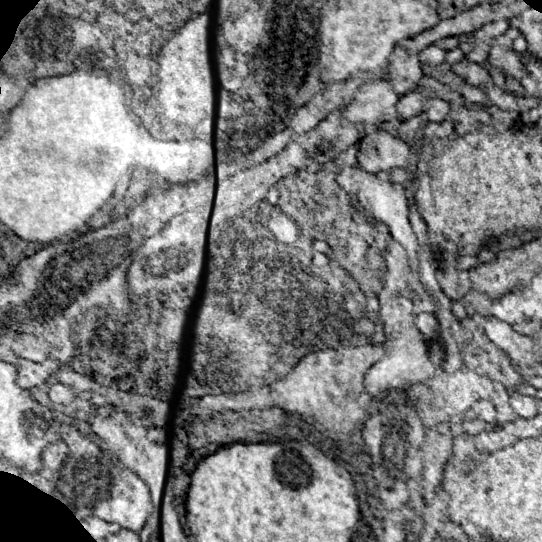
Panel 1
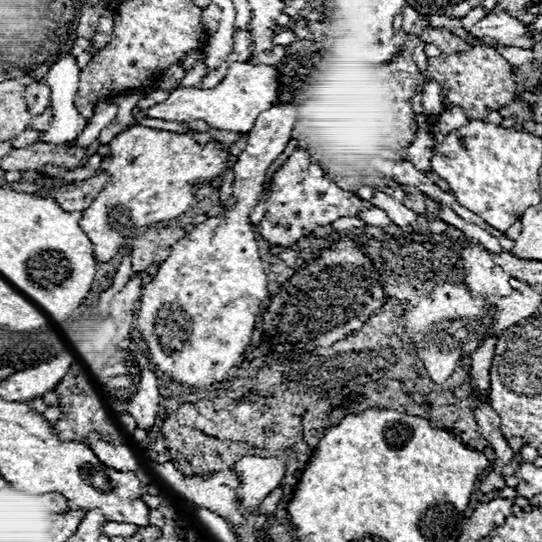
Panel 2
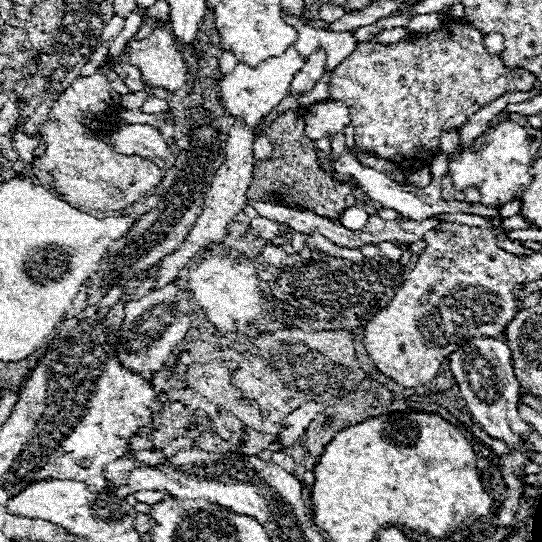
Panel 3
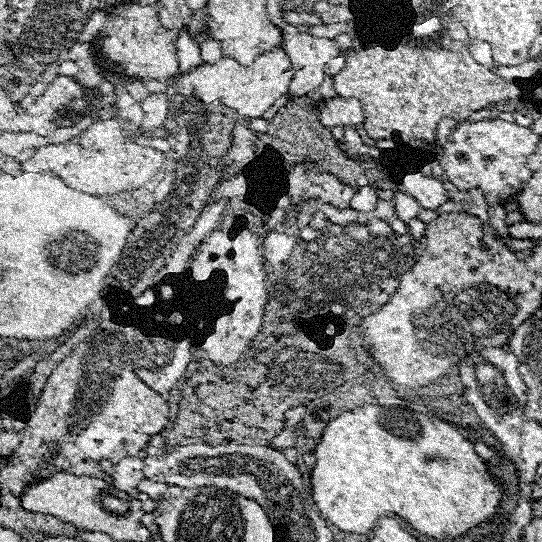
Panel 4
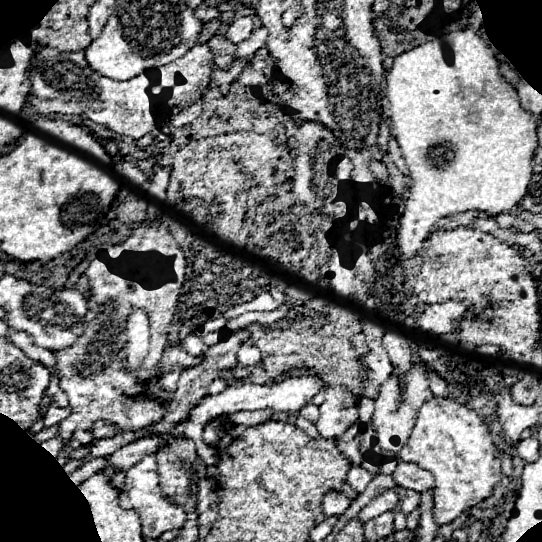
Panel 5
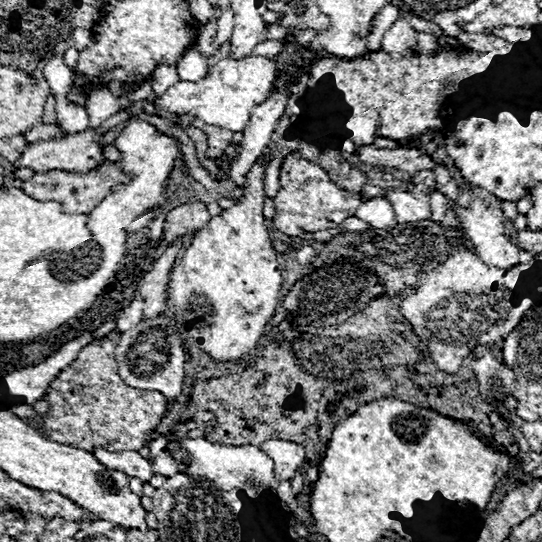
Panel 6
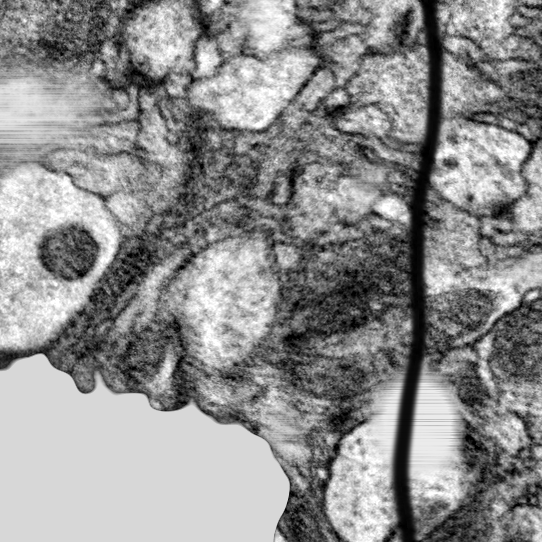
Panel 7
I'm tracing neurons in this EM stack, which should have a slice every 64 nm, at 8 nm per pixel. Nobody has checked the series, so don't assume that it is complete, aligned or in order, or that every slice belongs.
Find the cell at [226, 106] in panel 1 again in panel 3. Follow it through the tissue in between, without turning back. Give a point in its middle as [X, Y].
[145, 141]

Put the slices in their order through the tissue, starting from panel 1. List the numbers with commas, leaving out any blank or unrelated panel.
1, 5, 3, 4, 7, 6, 2

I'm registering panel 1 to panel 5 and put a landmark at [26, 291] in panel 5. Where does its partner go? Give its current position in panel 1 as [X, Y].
[384, 489]

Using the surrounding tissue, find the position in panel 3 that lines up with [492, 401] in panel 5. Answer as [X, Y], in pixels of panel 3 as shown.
[191, 30]

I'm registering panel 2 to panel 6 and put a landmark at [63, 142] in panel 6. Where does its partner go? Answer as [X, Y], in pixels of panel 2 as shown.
[59, 146]

